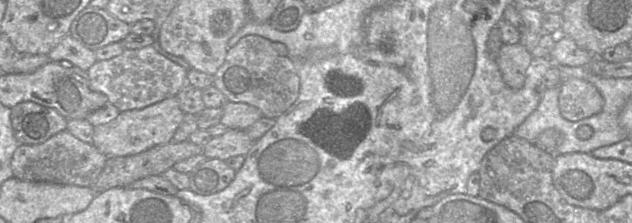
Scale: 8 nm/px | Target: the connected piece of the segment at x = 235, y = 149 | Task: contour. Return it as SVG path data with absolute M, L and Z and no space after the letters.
M227 130L223 135L212 137L204 146L203 155L208 159L226 160L233 156L245 156L255 141L251 140L245 130Z

